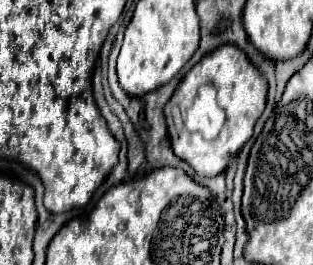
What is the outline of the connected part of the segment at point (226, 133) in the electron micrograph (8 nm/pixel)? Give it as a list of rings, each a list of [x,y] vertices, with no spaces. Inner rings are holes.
[[[223,45],[223,47],[219,47],[219,49],[215,49],[215,51],[211,51],[211,53],[207,53],[207,55],[205,55],[205,57],[203,57],[203,59],[201,59],[201,61],[199,61],[199,63],[197,63],[195,67],[191,67],[191,71],[189,71],[189,73],[185,75],[185,79],[181,81],[181,85],[177,87],[177,91],[173,93],[172,97],[170,98],[170,100],[165,106],[166,125],[167,125],[167,129],[169,129],[169,139],[171,139],[171,147],[173,147],[173,151],[175,151],[175,155],[177,155],[177,157],[181,157],[183,161],[187,161],[187,163],[189,163],[189,165],[191,165],[191,167],[193,167],[193,169],[195,169],[197,173],[199,173],[199,175],[219,175],[219,173],[223,173],[223,171],[227,169],[227,165],[229,165],[229,161],[231,161],[231,159],[233,159],[233,157],[235,157],[235,155],[237,155],[237,153],[241,151],[241,147],[245,145],[245,141],[247,141],[247,139],[249,139],[249,137],[253,135],[253,127],[255,127],[255,123],[257,123],[257,119],[261,117],[261,113],[263,113],[263,109],[265,109],[265,97],[267,97],[267,81],[263,79],[263,75],[259,75],[259,73],[255,71],[255,67],[251,67],[251,61],[249,61],[249,59],[247,59],[247,57],[243,55],[243,51],[239,51],[239,47],[235,47],[235,45]],[[207,83],[215,87],[217,91],[217,105],[219,105],[219,107],[221,107],[221,109],[225,111],[225,115],[227,115],[227,119],[225,119],[225,123],[223,123],[223,127],[221,127],[221,131],[219,131],[219,135],[217,135],[215,139],[186,139],[186,135],[184,136],[182,133],[183,127],[184,127],[184,114],[189,108],[192,107],[192,105],[196,101],[199,89],[202,86],[207,85]]]

